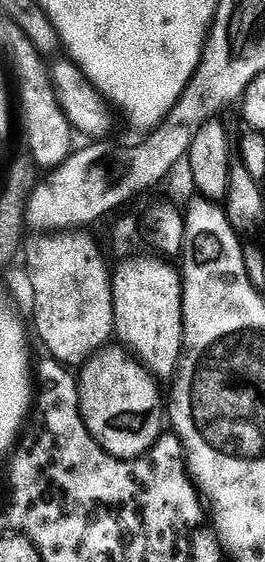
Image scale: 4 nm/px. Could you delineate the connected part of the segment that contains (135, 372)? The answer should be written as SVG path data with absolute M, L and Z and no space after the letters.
M110 344L86 361L77 375L80 412L88 432L114 458L142 460L153 451L164 433L164 390L129 350Z

